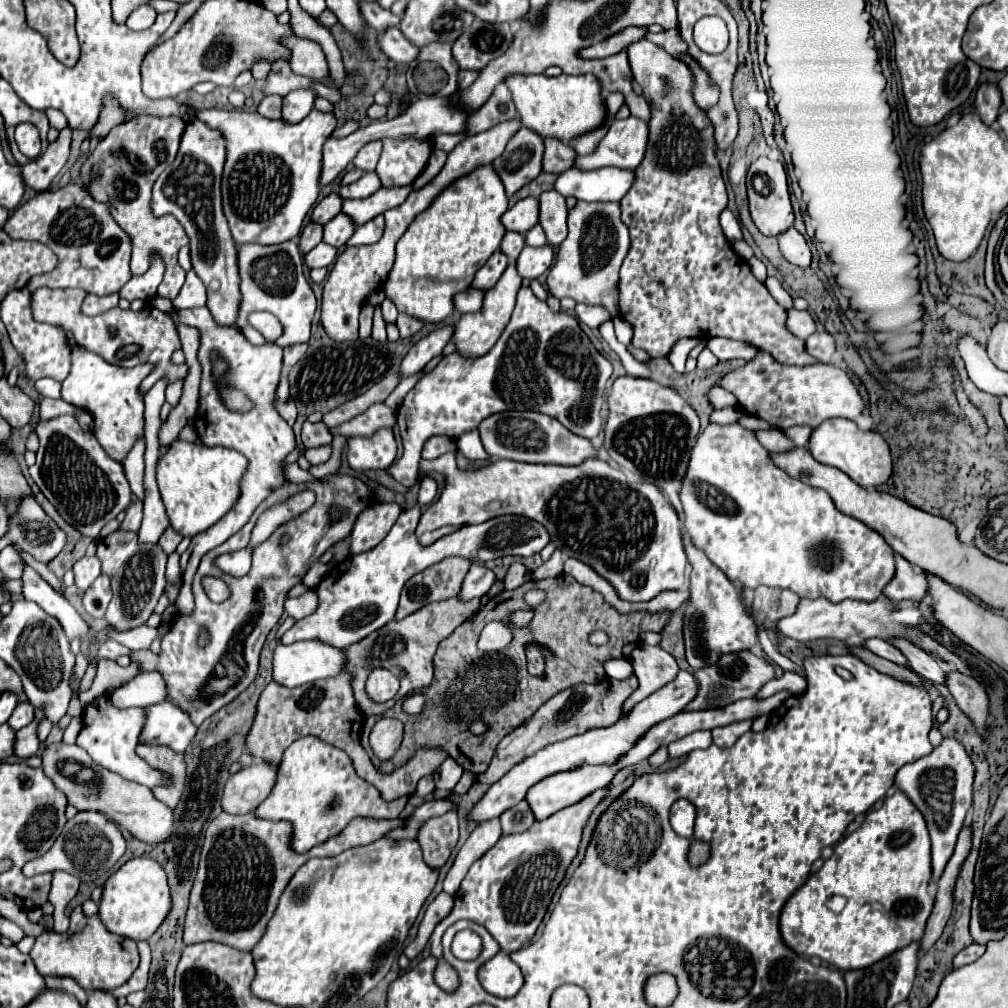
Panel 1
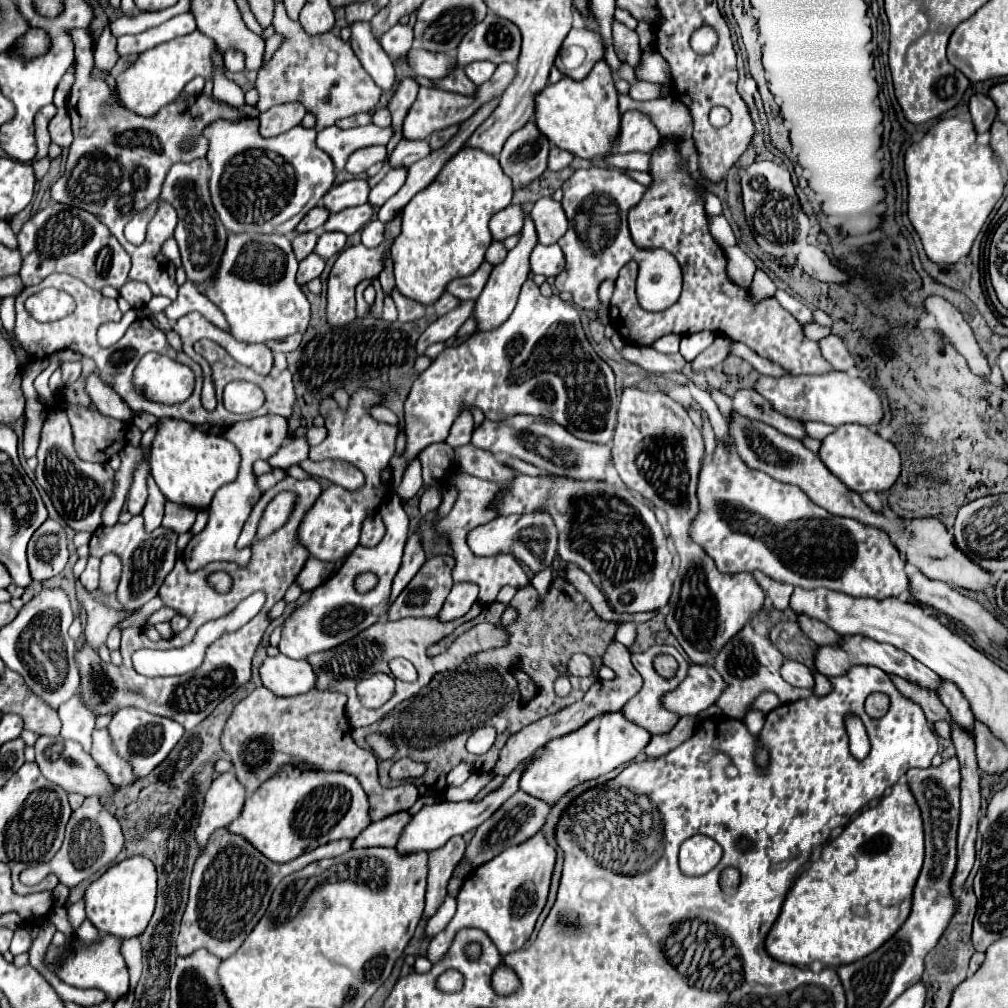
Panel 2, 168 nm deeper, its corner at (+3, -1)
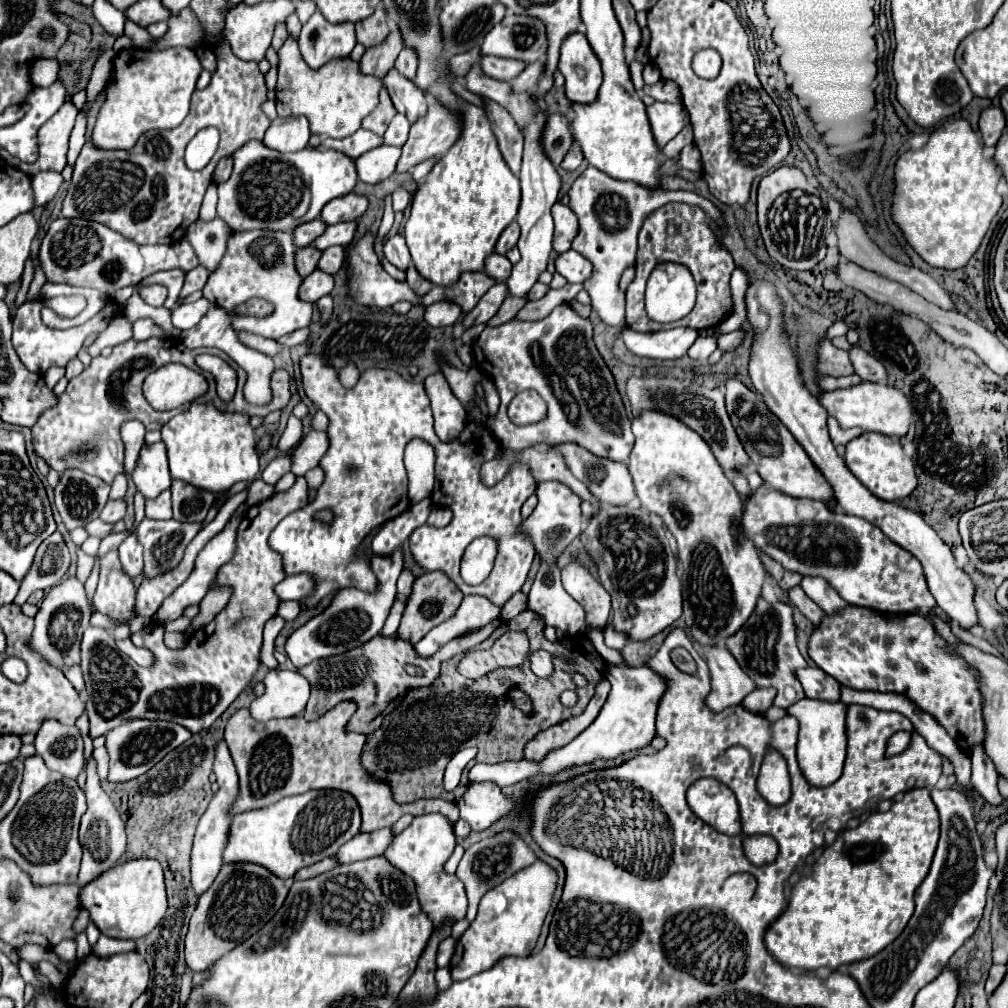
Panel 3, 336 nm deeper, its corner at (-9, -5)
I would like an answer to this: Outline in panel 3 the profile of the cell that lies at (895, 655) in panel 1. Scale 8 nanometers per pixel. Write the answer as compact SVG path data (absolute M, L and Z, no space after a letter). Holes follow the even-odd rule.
M848 609L840 617L826 617L824 625L814 629L808 655L822 671L846 687L904 693L920 709L934 715L956 745L968 753L976 743L984 741L982 699L976 673L960 657L948 653L944 641L934 637L932 625L922 617L884 621L882 617L872 617L868 609ZM876 635L888 635L888 643L884 645Z

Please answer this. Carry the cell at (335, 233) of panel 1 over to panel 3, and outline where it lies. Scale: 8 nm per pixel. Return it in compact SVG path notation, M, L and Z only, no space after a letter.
M334 245L334 247L328 247L322 253L322 257L318 261L318 269L334 275L342 267L342 263L344 263L344 247L342 245Z

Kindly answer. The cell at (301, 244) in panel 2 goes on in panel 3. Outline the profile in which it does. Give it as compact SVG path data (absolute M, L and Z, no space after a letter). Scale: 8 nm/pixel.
M308 245L308 247L302 247L302 249L296 251L296 265L298 265L296 269L300 269L302 277L310 275L316 269L320 255L322 255L322 251L316 249L314 245Z

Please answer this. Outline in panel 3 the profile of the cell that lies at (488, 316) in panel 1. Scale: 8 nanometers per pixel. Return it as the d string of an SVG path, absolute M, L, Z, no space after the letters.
M478 63L472 65L470 71L466 73L466 89L476 95L494 99L496 103L506 107L512 113L512 117L516 119L516 123L524 129L524 161L522 161L522 169L520 169L522 203L520 203L520 211L518 211L518 219L516 219L522 229L522 235L518 239L518 249L522 253L522 259L512 267L512 275L508 277L506 287L508 287L508 295L526 299L528 291L538 281L540 273L544 273L548 267L548 259L552 253L552 233L554 233L550 209L558 201L558 191L560 191L560 175L556 173L554 165L548 161L548 157L544 157L544 151L540 149L540 133L542 133L546 117L544 117L544 113L534 111L534 105L530 103L528 93L514 95L510 91L510 83L484 77Z

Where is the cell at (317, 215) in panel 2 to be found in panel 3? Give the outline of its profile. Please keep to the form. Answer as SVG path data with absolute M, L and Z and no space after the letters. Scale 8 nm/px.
M316 219L316 221L310 221L308 225L298 225L294 229L294 241L298 247L306 247L306 245L312 245L324 231L326 231L326 223L322 219Z

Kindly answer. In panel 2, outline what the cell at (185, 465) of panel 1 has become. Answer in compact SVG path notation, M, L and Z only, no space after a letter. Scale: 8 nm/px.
M138 413L134 417L134 425L146 425L146 419L160 421L156 427L156 437L152 441L150 465L152 477L166 499L202 509L210 505L214 493L222 485L236 479L240 467L240 453L228 439L224 439L222 435L210 435L184 419L154 417L150 413Z

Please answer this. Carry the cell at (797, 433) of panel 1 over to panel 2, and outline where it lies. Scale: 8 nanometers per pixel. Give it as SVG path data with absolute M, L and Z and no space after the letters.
M812 421L806 423L806 431L808 431L808 435L814 437L814 439L820 439L820 441L822 441L826 435L830 435L834 429L836 429L836 427L826 425L826 423L812 423Z

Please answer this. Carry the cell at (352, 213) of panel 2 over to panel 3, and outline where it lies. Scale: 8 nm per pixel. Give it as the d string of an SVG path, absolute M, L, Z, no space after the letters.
M344 221L344 223L336 223L336 225L328 225L328 229L314 241L314 247L318 249L328 249L332 245L350 245L354 235L356 235L356 221Z

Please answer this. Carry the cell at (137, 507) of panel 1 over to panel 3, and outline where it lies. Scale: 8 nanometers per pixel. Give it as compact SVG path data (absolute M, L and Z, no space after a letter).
M162 441L142 447L132 479L146 499L156 499L164 489L170 487L172 479L168 473L168 461L164 457Z

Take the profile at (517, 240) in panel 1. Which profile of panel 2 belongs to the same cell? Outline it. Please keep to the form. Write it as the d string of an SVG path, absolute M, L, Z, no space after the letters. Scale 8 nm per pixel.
M494 241L490 247L488 247L488 251L486 251L486 261L490 263L490 265L498 265L500 261L504 261L504 257L506 257L506 249L504 249L504 245L500 243L500 241Z

